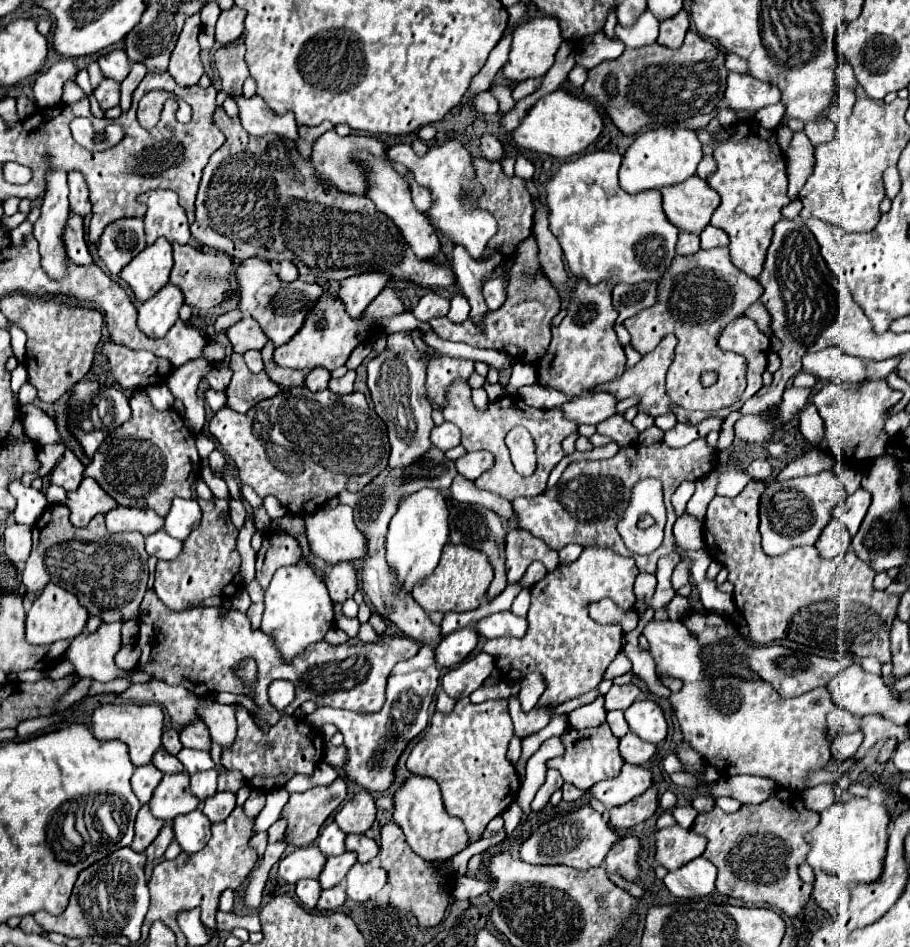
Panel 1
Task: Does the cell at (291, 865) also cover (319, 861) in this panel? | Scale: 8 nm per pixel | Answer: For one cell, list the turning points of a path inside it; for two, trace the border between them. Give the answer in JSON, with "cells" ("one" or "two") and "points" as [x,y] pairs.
{"cells":"one","points":[[294,862]]}

